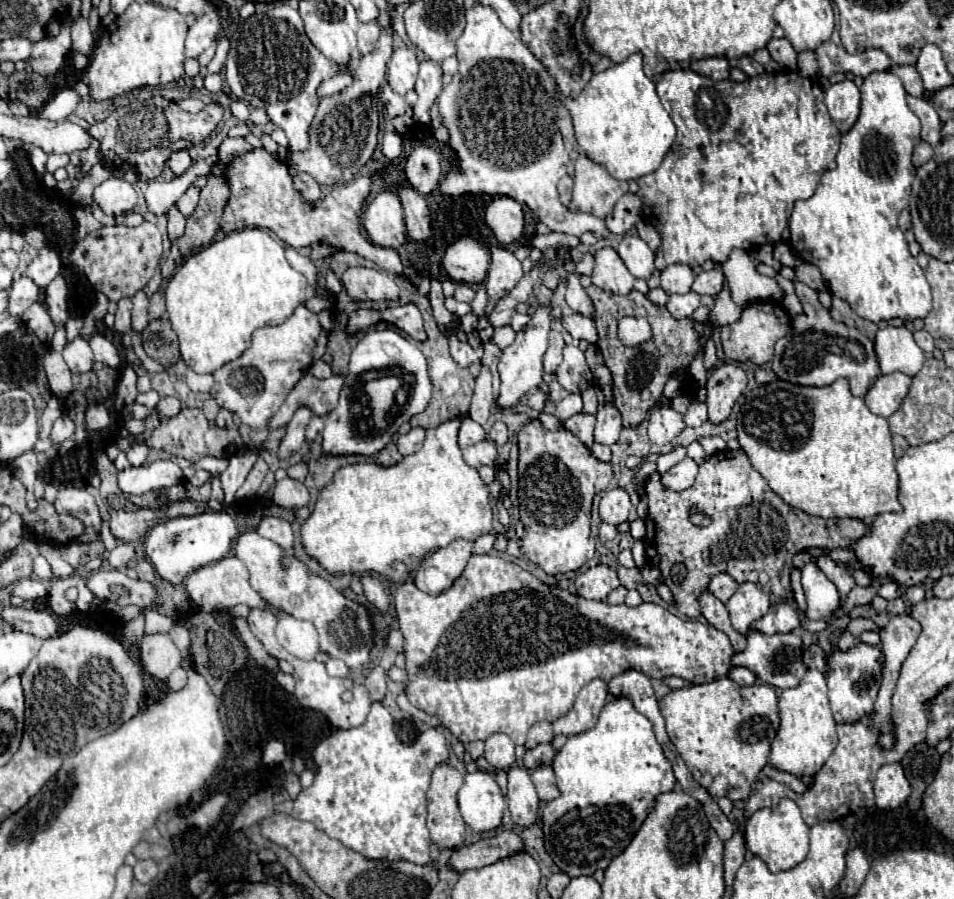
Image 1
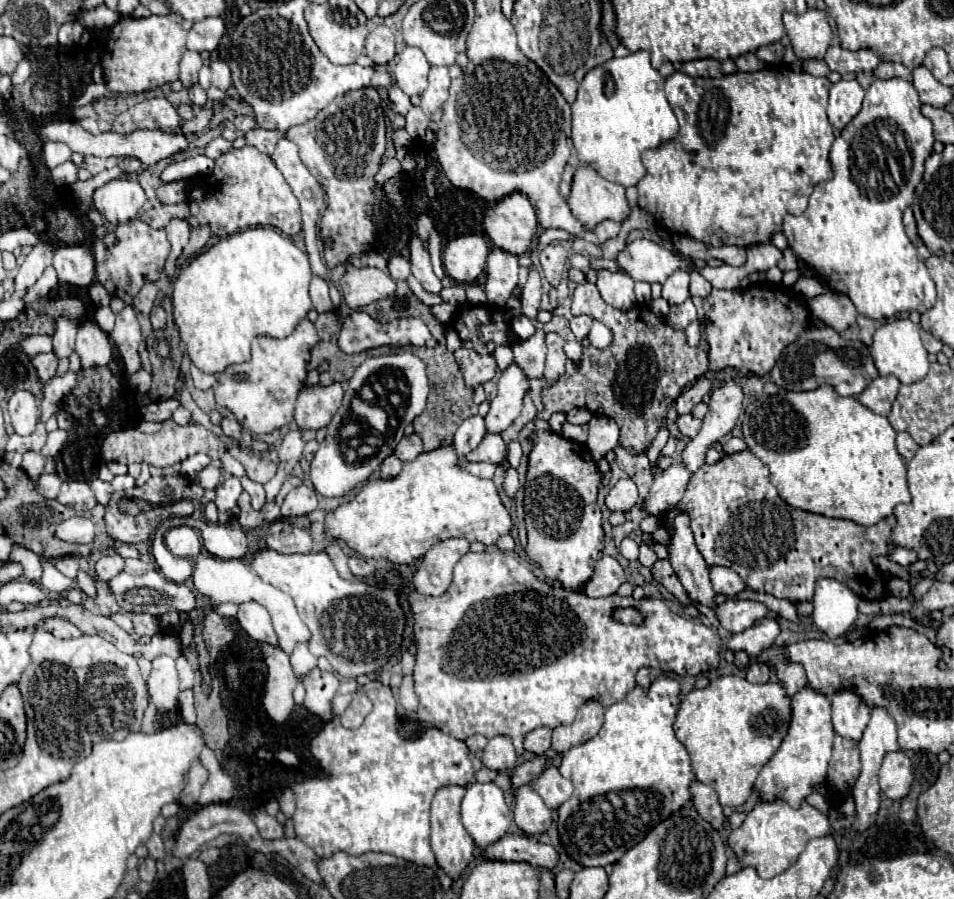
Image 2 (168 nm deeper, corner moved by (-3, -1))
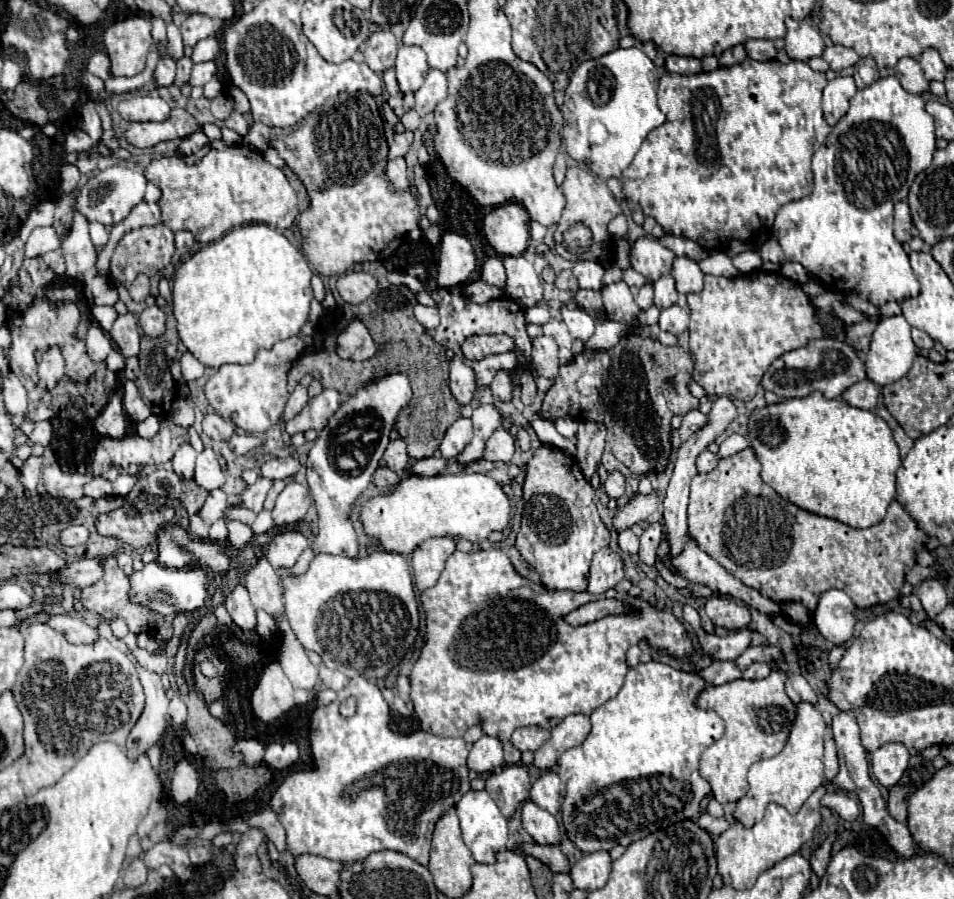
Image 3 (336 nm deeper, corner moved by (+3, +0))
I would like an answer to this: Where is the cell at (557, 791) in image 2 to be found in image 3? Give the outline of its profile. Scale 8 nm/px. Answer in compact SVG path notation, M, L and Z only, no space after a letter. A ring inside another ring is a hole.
M554 770L542 772L542 776L532 784L530 800L538 804L540 808L548 810L550 814L560 812L560 804L566 794L566 784L560 780L560 776Z

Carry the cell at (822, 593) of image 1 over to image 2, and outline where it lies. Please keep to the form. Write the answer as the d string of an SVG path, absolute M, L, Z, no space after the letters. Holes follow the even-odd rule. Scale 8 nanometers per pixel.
M818 579L814 593L814 625L830 639L844 635L858 619L858 597L836 579Z

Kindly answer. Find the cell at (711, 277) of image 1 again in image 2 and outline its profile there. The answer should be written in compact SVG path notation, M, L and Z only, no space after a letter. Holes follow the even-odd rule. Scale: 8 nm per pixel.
M692 271L690 273L690 295L694 297L706 297L708 293L712 291L712 285L698 273L698 271Z

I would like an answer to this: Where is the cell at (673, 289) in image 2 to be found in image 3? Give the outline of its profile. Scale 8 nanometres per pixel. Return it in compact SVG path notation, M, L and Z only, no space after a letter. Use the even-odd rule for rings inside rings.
M664 274L654 282L654 304L662 310L676 304L676 300L678 300L678 290L674 278L670 274Z

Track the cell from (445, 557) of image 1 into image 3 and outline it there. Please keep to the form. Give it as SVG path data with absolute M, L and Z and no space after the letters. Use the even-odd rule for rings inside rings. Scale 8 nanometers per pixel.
M430 538L412 552L414 584L420 592L432 588L438 582L444 564L454 550L456 542L452 538Z

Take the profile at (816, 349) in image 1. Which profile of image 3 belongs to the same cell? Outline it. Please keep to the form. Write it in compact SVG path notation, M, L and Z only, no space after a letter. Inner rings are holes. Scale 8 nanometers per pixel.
M814 338L806 346L776 358L762 378L762 388L774 392L780 398L808 396L814 390L820 390L826 398L840 398L852 384L862 382L864 378L864 362L848 342L836 338Z

